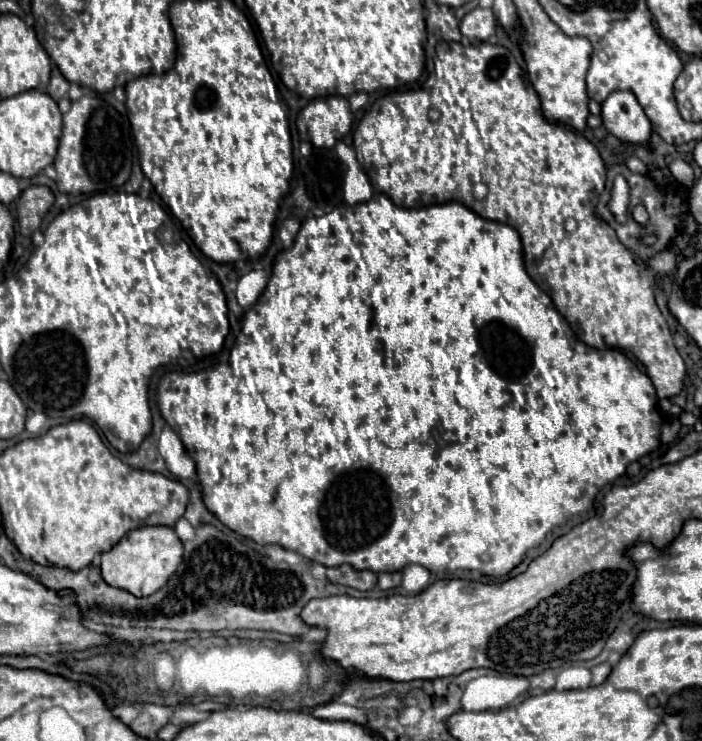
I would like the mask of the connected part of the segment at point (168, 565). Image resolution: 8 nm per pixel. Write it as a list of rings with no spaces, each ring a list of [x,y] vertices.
[[[145,526],[131,530],[119,544],[113,546],[113,550],[101,554],[101,576],[107,584],[115,588],[123,588],[125,592],[131,592],[133,596],[151,596],[177,570],[183,558],[183,544],[177,538],[173,528],[167,526]]]

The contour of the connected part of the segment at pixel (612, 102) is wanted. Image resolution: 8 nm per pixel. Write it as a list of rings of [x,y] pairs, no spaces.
[[[615,90],[601,104],[603,126],[619,140],[643,144],[651,136],[651,122],[631,92]]]

